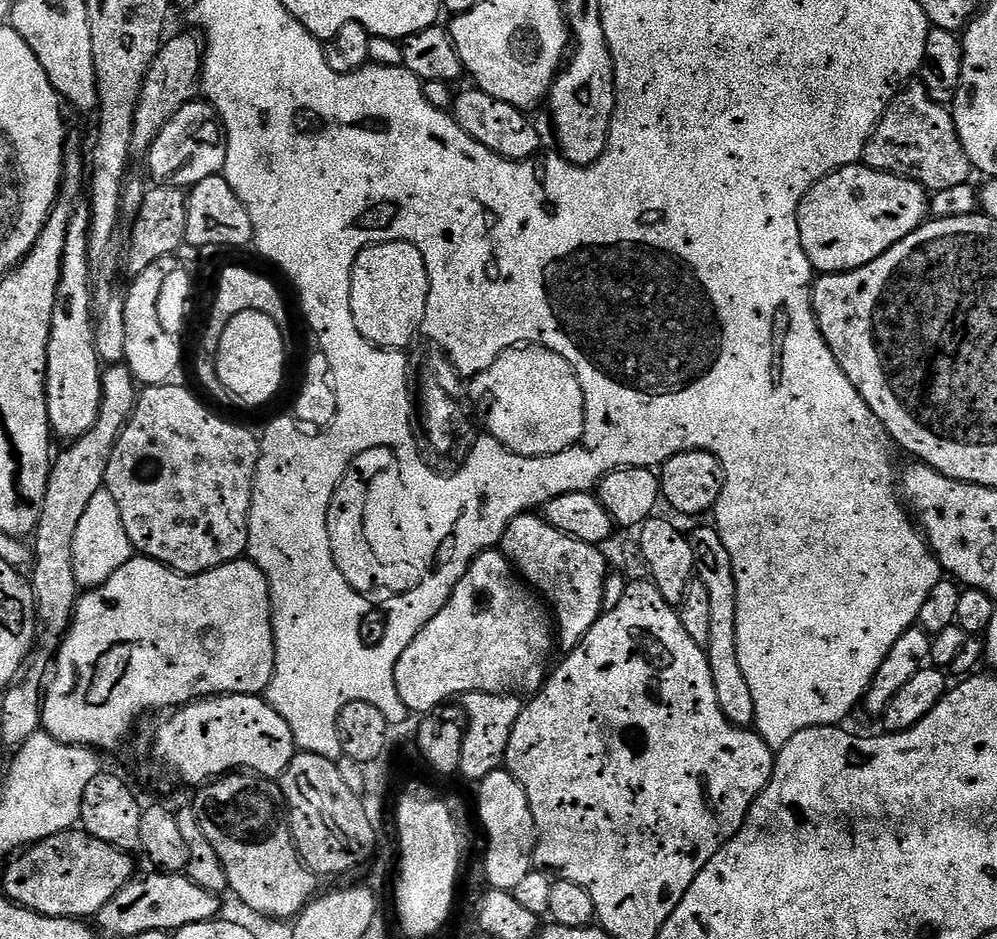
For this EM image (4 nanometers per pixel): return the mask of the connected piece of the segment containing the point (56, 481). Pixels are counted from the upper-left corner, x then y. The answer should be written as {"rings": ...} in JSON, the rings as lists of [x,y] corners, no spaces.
{"rings":[[[123,363],[105,367],[102,372],[102,402],[94,426],[90,426],[90,430],[86,430],[86,434],[82,434],[77,440],[71,441],[65,447],[68,448],[65,452],[55,453],[48,475],[46,498],[42,502],[42,518],[38,518],[38,526],[34,533],[34,559],[30,565],[30,583],[36,599],[39,647],[49,650],[59,648],[65,632],[72,625],[72,611],[75,610],[78,599],[78,585],[74,574],[74,533],[78,531],[78,522],[86,506],[90,506],[90,498],[94,498],[94,494],[98,494],[104,488],[106,466],[110,466],[110,454],[114,454],[114,446],[134,414],[137,399],[138,381],[128,365]]]}

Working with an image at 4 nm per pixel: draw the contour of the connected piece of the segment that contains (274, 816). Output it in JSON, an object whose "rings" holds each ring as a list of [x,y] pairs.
{"rings":[[[237,770],[229,772],[226,776],[218,776],[209,780],[207,784],[197,787],[195,792],[196,797],[190,800],[190,807],[198,814],[198,822],[202,822],[202,831],[206,833],[206,838],[210,838],[210,846],[214,846],[214,850],[226,870],[231,895],[236,895],[250,911],[257,912],[260,916],[273,916],[276,920],[289,919],[288,921],[299,916],[304,911],[305,906],[317,895],[316,880],[318,881],[318,876],[304,863],[304,859],[300,857],[300,851],[296,849],[295,844],[292,842],[292,826],[288,822],[288,809],[284,802],[284,790],[279,783],[275,779],[259,776],[257,772],[251,770]]]}

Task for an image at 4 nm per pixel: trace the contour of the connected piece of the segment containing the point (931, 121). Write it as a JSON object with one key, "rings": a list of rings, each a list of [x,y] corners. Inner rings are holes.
{"rings":[[[920,82],[909,83],[897,91],[870,142],[866,142],[863,163],[879,172],[918,182],[929,193],[947,190],[949,186],[962,186],[974,176],[970,158],[966,158],[966,150],[962,150],[951,111],[930,98]]]}

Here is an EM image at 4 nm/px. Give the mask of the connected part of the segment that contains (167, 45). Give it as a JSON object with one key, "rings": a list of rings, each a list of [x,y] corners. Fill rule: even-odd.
{"rings":[[[195,31],[192,32],[180,32],[177,36],[169,35],[161,43],[154,62],[150,62],[150,70],[146,70],[142,94],[138,98],[138,110],[134,114],[132,151],[137,157],[147,157],[150,146],[154,138],[158,138],[162,126],[166,126],[166,122],[170,122],[170,118],[174,118],[174,114],[178,114],[182,106],[197,99],[204,71],[205,41]]]}

